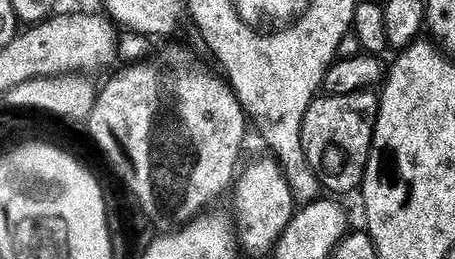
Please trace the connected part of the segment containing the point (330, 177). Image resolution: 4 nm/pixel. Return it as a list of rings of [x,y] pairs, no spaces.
[[[371,88],[350,94],[317,96],[306,111],[302,123],[302,143],[310,167],[320,178],[321,186],[332,193],[359,190],[364,184],[364,172],[372,150],[376,116],[380,110],[379,96]]]

